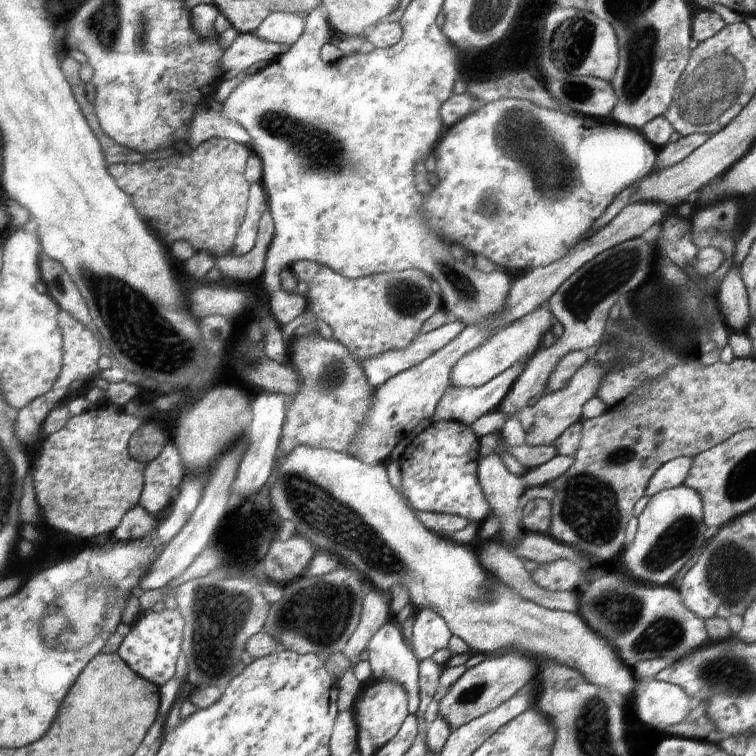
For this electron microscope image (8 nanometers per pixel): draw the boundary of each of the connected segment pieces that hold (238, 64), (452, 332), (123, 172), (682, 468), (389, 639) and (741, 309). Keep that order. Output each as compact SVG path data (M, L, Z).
M240 33L220 60L219 66L223 72L221 82L244 73L254 64L260 62L270 64L276 61L282 54L288 52L289 48L287 45L263 40L255 33Z
M450 318L447 324L434 331L420 332L408 347L391 349L369 357L360 361L359 366L363 369L371 386L377 388L393 375L417 366L428 356L436 353L450 343L464 328L465 325L461 321Z
M212 138L194 147L190 156L172 154L164 159L110 168L116 180L136 196L139 212L144 212L160 228L170 244L186 240L194 250L210 250L218 258L218 254L229 254L232 250L247 210L251 184L246 180L246 167L251 156L246 145Z
M677 457L660 466L650 479L645 494L650 494L650 497L652 497L662 490L669 490L681 486L688 475L687 471L691 466L691 458Z
M388 620L368 642L365 651L368 653L372 677L388 681L398 681L398 684L407 691L409 714L417 714L420 705L419 661L415 658L415 654L410 652L410 648L404 644L400 628Z
M731 267L717 291L721 315L730 332L744 331L749 316L749 301L739 268Z

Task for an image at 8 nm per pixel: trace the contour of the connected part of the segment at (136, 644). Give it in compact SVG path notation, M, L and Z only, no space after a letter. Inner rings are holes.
M178 607L173 610L164 609L162 612L145 611L132 629L124 630L124 640L118 654L136 673L164 688L176 676L176 663L181 654L184 626L185 619Z

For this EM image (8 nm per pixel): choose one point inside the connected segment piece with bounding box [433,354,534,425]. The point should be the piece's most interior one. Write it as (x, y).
(464, 404)

